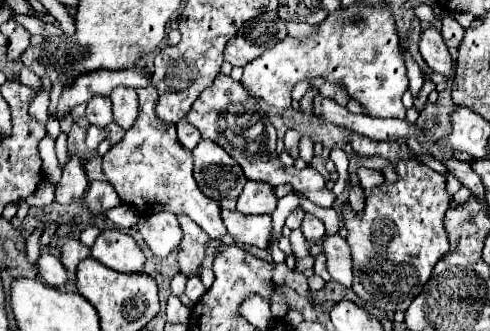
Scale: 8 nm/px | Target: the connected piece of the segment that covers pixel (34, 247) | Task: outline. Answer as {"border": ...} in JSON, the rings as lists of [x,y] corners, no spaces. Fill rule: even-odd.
{"border":[[[39,220],[39,224],[37,224],[37,228],[33,230],[33,234],[27,238],[27,258],[29,258],[31,264],[35,264],[35,262],[39,260],[39,256],[41,256],[39,238],[41,238],[43,230],[45,230],[45,220]]]}

